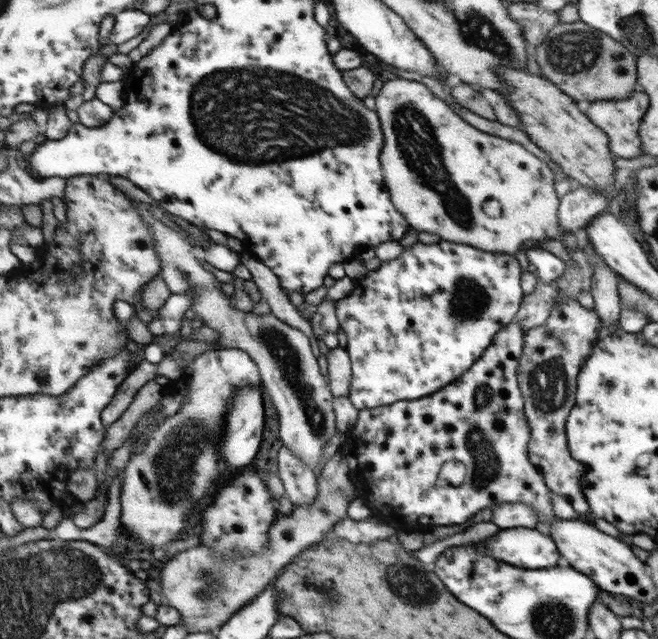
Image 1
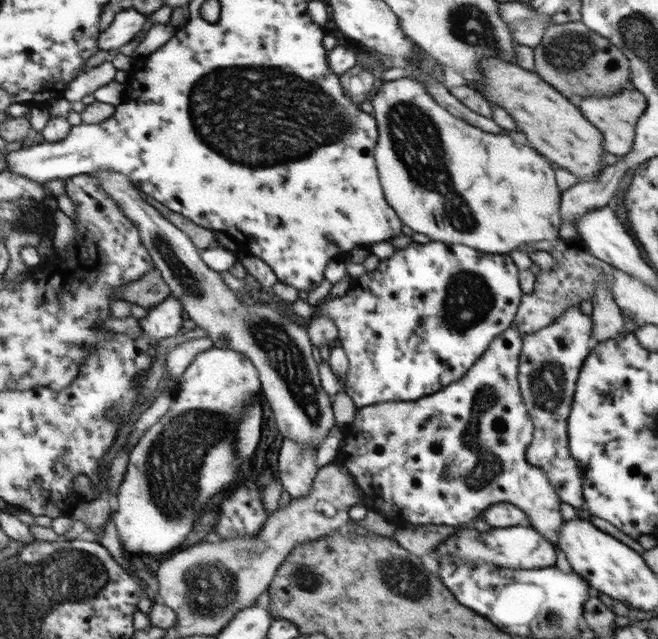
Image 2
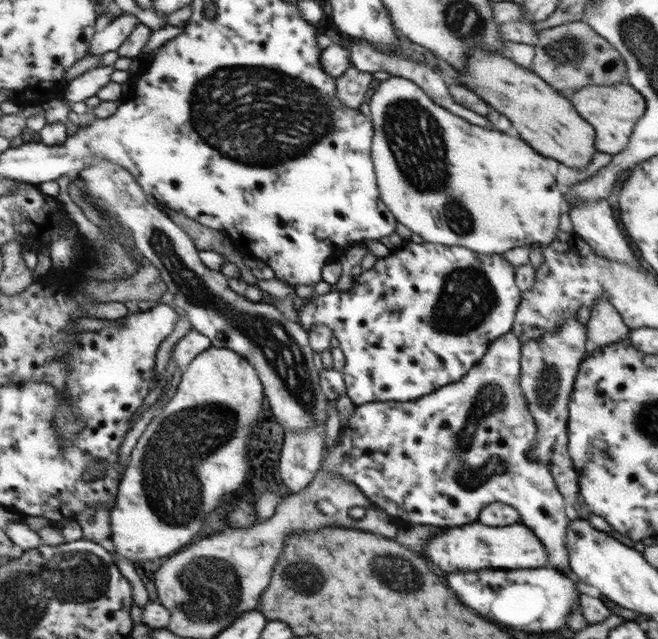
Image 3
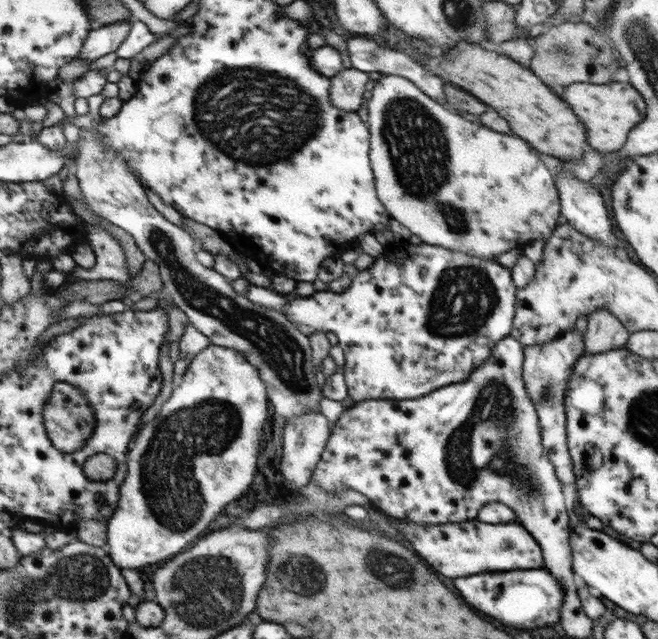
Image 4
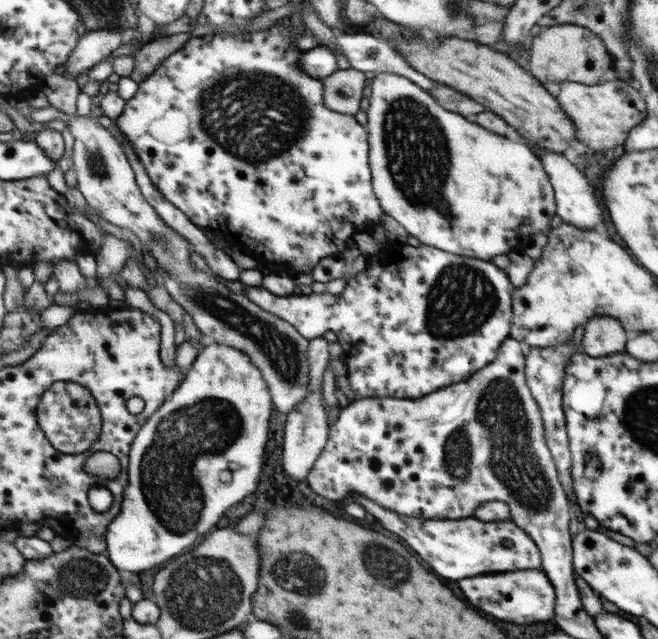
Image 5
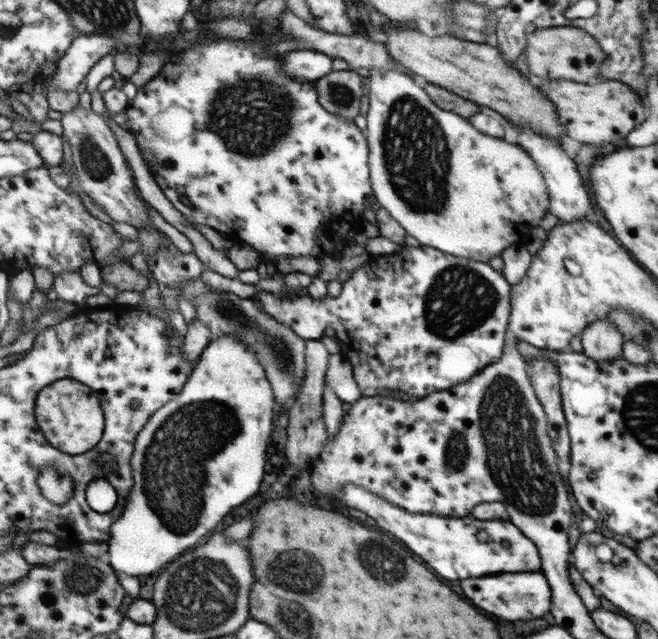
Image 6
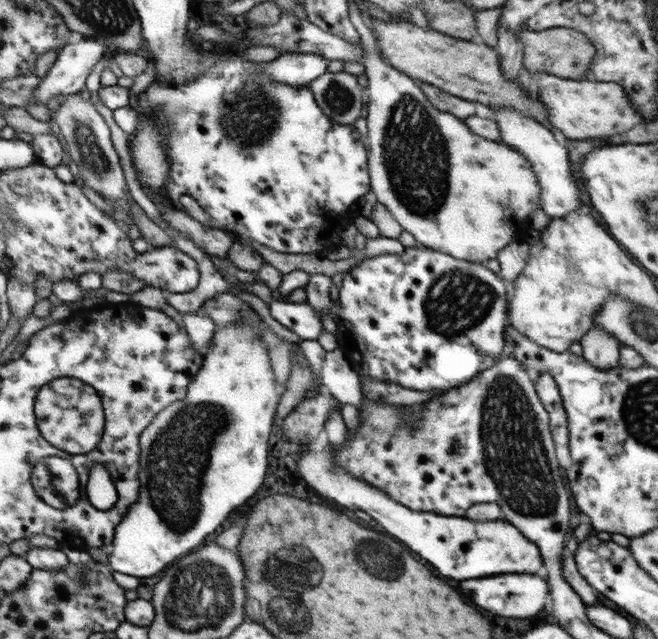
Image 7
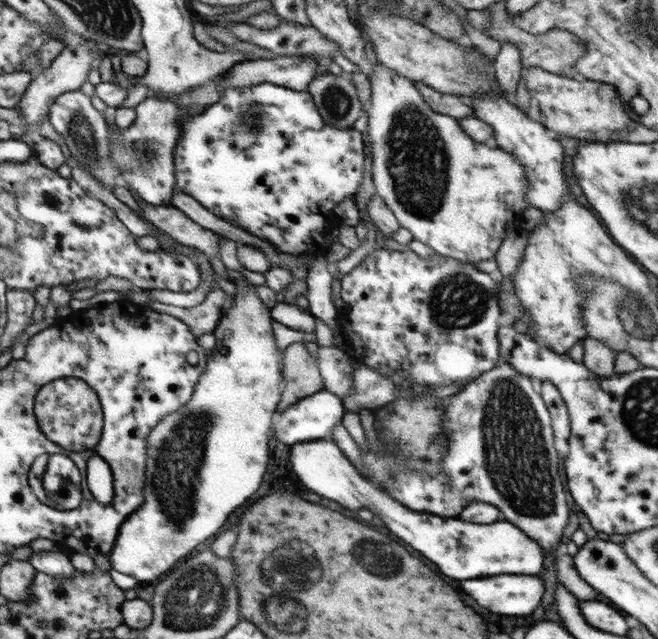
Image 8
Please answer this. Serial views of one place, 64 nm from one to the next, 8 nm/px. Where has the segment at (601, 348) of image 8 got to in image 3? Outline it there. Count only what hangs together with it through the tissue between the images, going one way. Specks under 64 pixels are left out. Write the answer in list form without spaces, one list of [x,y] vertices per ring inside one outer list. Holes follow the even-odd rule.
[[[597,299],[590,306],[586,324],[586,336],[597,348],[622,341],[630,331],[622,316],[607,299]]]

